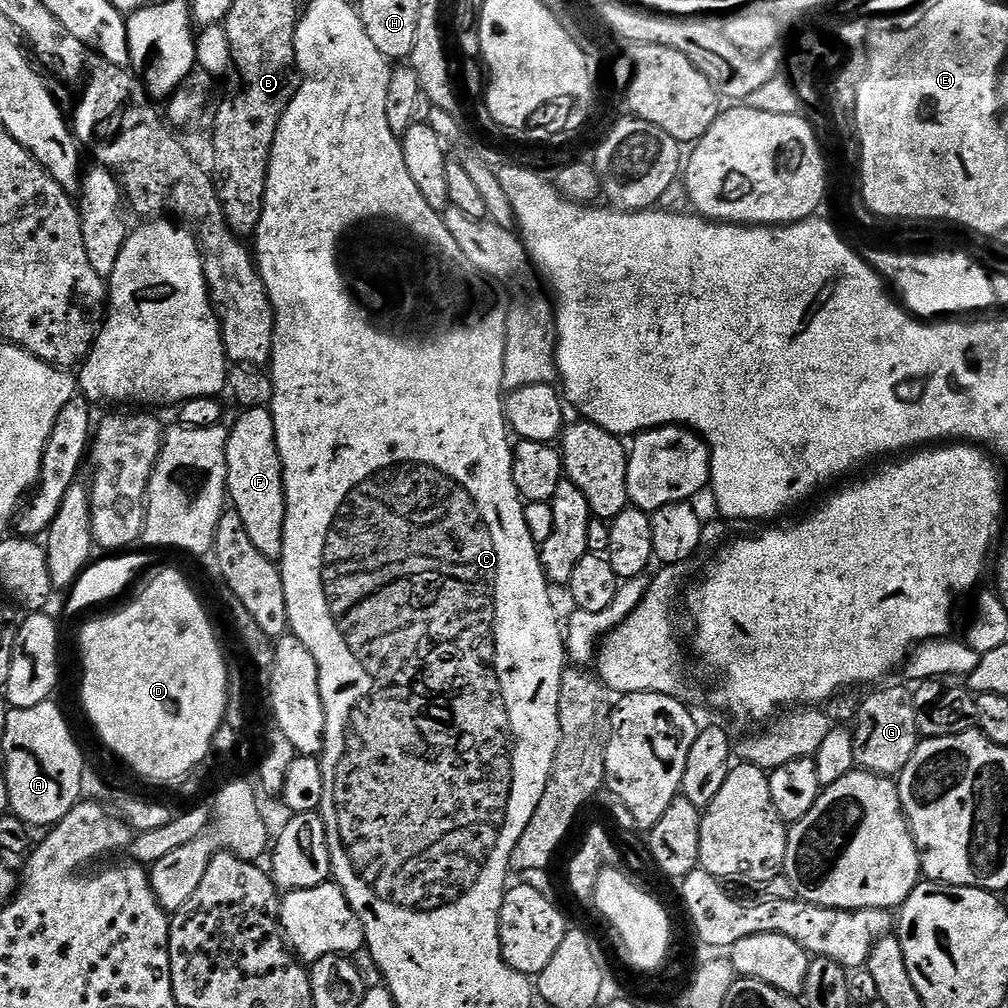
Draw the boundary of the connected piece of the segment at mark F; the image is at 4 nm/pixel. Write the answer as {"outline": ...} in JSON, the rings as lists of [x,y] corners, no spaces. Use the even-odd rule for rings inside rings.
{"outline":[[[250,408],[239,413],[236,425],[231,425],[228,433],[228,449],[226,450],[226,462],[228,463],[228,500],[231,507],[238,510],[243,524],[253,540],[254,546],[267,560],[279,561],[282,554],[282,542],[284,541],[284,527],[286,526],[286,510],[288,503],[284,497],[284,467],[278,454],[276,445],[276,431],[274,430],[274,418],[268,408]]]}

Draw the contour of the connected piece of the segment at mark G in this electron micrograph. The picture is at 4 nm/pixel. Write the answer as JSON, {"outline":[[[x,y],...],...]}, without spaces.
{"outline":[[[877,687],[860,704],[852,728],[856,768],[889,778],[899,777],[922,739],[918,714],[914,710],[913,689]]]}

